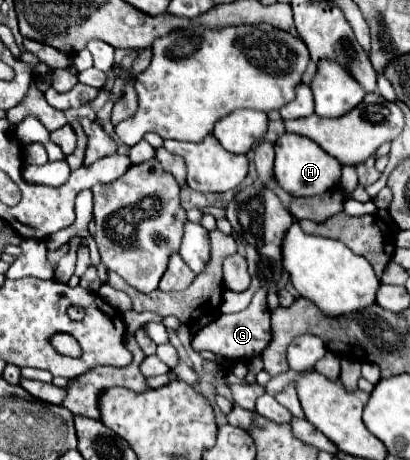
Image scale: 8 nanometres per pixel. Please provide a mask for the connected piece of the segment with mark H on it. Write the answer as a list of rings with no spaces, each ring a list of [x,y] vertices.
[[[285,133],[275,143],[275,179],[289,195],[321,195],[327,187],[335,187],[341,181],[341,167],[337,159],[327,155],[311,139]]]

